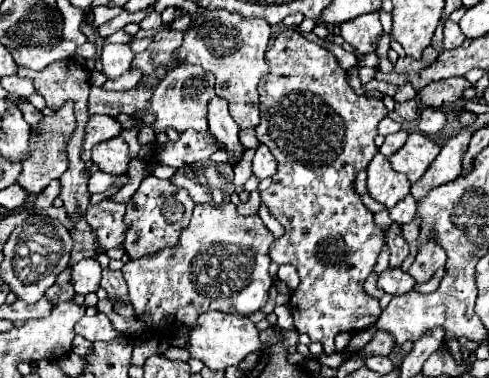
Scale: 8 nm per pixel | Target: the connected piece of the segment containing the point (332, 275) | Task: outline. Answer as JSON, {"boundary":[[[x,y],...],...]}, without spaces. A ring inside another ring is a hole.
{"boundary":[[[288,28],[284,30],[276,40],[274,40],[274,46],[266,52],[266,64],[270,66],[268,74],[262,76],[262,82],[258,86],[258,92],[260,92],[260,124],[256,126],[256,138],[260,144],[266,144],[270,148],[270,152],[274,154],[276,162],[278,162],[278,172],[272,176],[272,186],[268,190],[262,192],[262,202],[268,206],[270,214],[282,224],[284,228],[284,236],[282,238],[276,238],[272,244],[270,244],[270,258],[272,262],[290,262],[298,274],[300,274],[300,286],[298,290],[292,292],[290,296],[290,312],[294,316],[294,326],[298,332],[304,332],[310,336],[312,342],[320,342],[324,346],[324,354],[334,354],[336,352],[336,346],[334,346],[334,338],[340,334],[340,332],[360,332],[364,328],[370,328],[372,324],[376,324],[376,320],[380,318],[380,306],[378,306],[378,300],[376,298],[370,298],[362,284],[364,280],[368,278],[368,274],[372,272],[374,264],[376,264],[376,258],[382,250],[382,244],[384,244],[384,232],[376,226],[374,222],[374,216],[372,212],[360,202],[356,190],[354,190],[354,178],[358,174],[358,170],[364,170],[370,160],[378,154],[378,148],[374,146],[374,138],[376,138],[376,126],[382,118],[388,116],[388,110],[384,108],[382,100],[378,98],[368,98],[368,96],[358,96],[346,82],[346,72],[340,68],[340,64],[336,62],[336,58],[322,46],[306,40],[304,36],[300,36],[296,30]]]}

